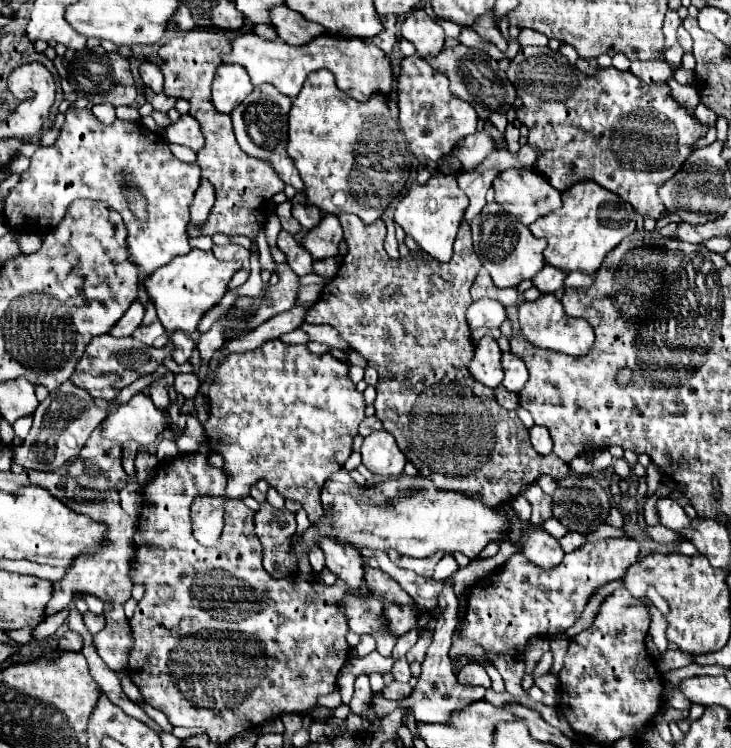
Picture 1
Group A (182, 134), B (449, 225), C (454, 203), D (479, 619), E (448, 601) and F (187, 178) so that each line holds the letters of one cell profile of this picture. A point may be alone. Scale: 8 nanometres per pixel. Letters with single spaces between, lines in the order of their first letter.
A
B C
D
E
F

